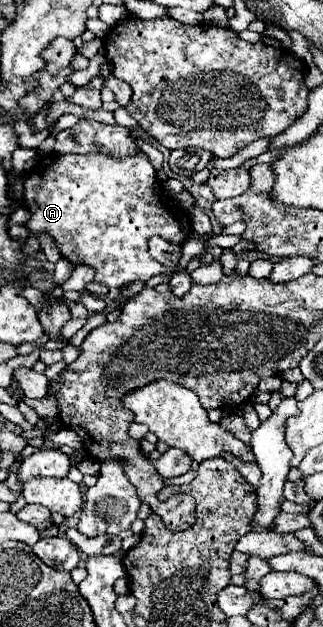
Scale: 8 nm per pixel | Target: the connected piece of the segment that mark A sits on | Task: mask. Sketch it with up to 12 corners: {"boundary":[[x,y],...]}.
{"boundary":[[146,154],[46,156],[30,236],[122,288],[162,274],[138,240],[184,246],[190,214]]}

